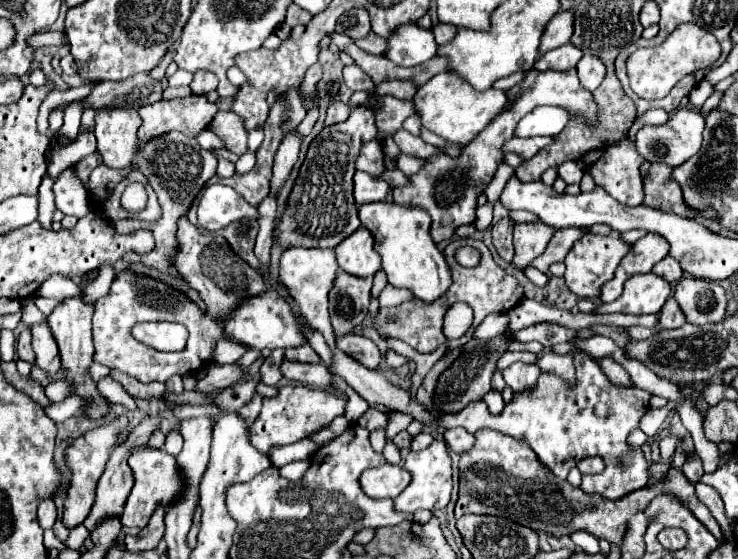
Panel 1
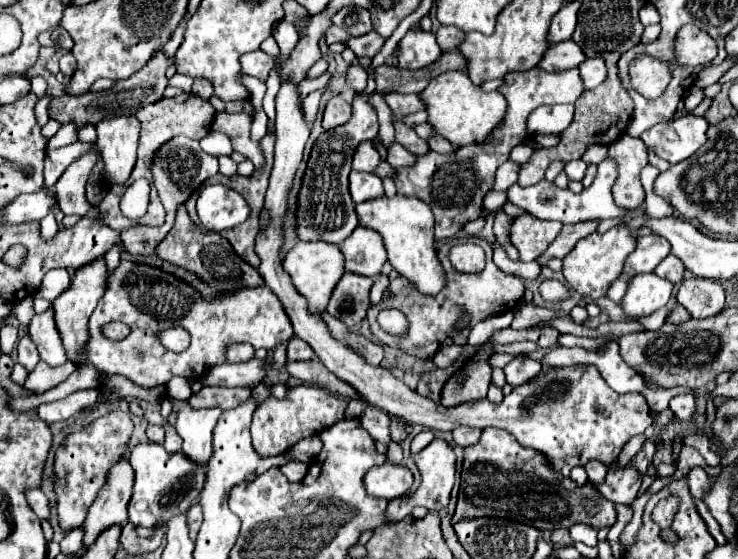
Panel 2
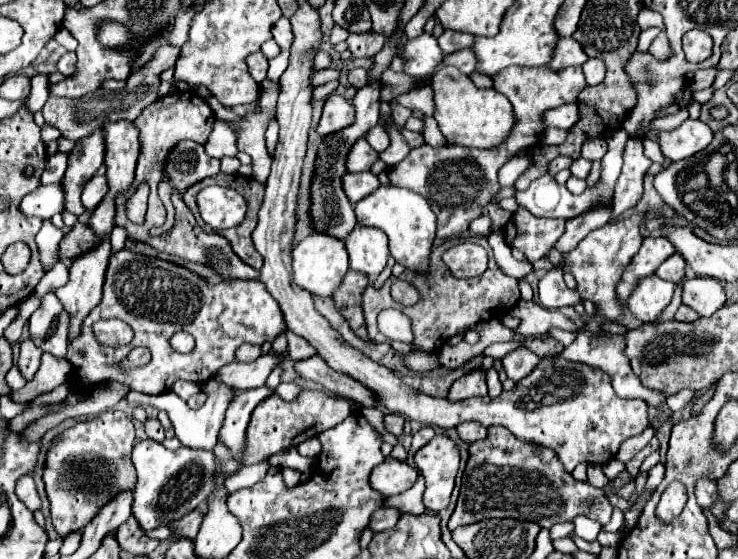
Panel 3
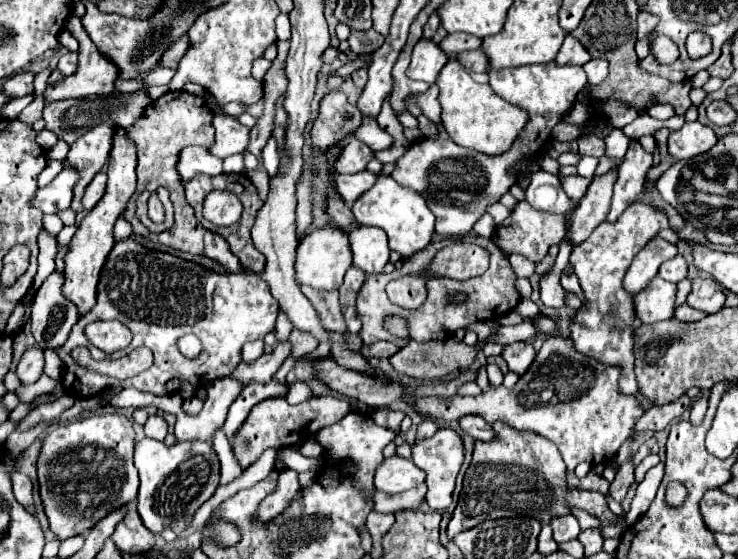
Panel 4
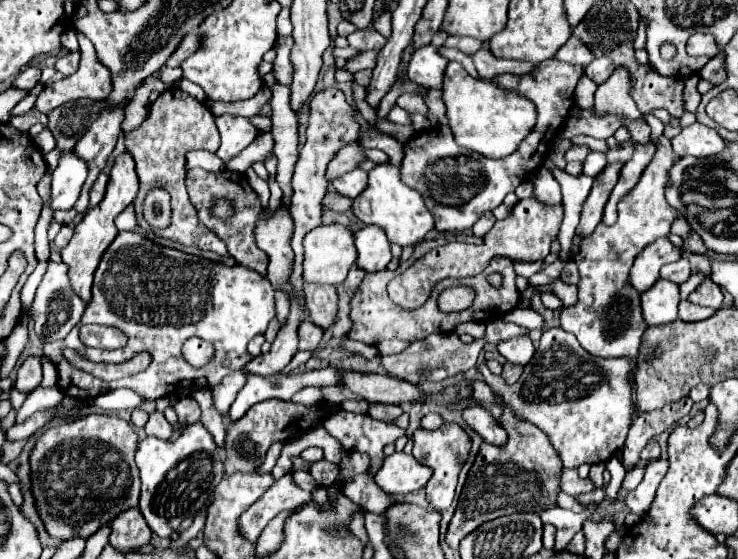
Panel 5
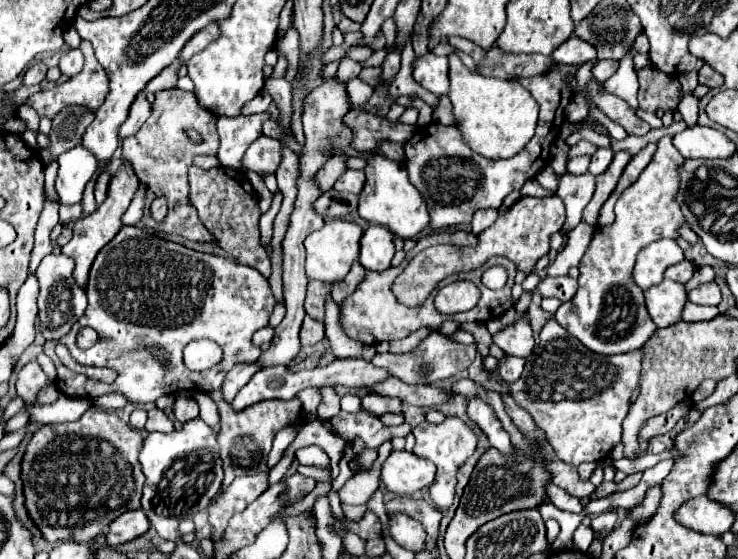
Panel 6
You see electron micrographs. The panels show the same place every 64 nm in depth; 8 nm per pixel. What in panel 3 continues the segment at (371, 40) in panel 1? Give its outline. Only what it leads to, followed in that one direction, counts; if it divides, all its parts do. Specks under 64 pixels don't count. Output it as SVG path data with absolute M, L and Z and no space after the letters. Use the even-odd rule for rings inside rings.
M374 30L362 34L350 34L346 40L348 50L352 52L354 58L374 58L376 52L380 52L380 48L384 46L384 42L386 38L376 34Z

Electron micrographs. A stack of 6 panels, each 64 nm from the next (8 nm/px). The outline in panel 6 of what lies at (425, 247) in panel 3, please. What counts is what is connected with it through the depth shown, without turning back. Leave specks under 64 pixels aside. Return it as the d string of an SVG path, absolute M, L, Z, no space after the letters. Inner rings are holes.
M372 154L366 158L366 184L364 190L358 196L358 214L370 222L370 224L380 224L392 230L396 236L408 240L414 238L420 230L424 230L430 224L430 216L424 204L424 198L420 192L412 186L408 180L408 172L404 162L396 162L386 158L384 154Z

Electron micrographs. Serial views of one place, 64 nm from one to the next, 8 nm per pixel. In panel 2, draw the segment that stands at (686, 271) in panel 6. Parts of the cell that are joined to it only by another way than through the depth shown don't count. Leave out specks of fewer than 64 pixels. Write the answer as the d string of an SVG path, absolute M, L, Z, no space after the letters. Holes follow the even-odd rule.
M670 254L670 256L664 258L664 262L660 262L660 264L656 266L654 272L656 272L660 278L666 278L666 280L678 284L678 282L682 282L682 278L684 278L684 270L686 270L686 268L684 268L682 260L676 258L674 254Z

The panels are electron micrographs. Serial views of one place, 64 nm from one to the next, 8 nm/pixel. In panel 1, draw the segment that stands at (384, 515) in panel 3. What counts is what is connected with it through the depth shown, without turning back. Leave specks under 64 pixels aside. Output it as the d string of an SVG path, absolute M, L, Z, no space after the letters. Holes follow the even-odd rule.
M434 440L426 450L422 452L410 452L406 456L404 468L412 474L412 484L394 498L394 508L398 512L406 512L412 514L418 508L426 508L433 512L434 510L442 510L448 502L450 502L452 492L452 460L448 454L448 448L442 440Z

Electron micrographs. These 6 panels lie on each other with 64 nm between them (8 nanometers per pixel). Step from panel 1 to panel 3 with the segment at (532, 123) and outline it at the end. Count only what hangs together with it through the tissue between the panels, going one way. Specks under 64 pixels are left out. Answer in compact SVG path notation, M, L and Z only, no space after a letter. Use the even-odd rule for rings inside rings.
M564 104L560 108L548 110L544 114L544 122L546 128L556 126L556 128L570 128L572 124L576 124L576 120L580 120L580 112L578 112L578 104Z

